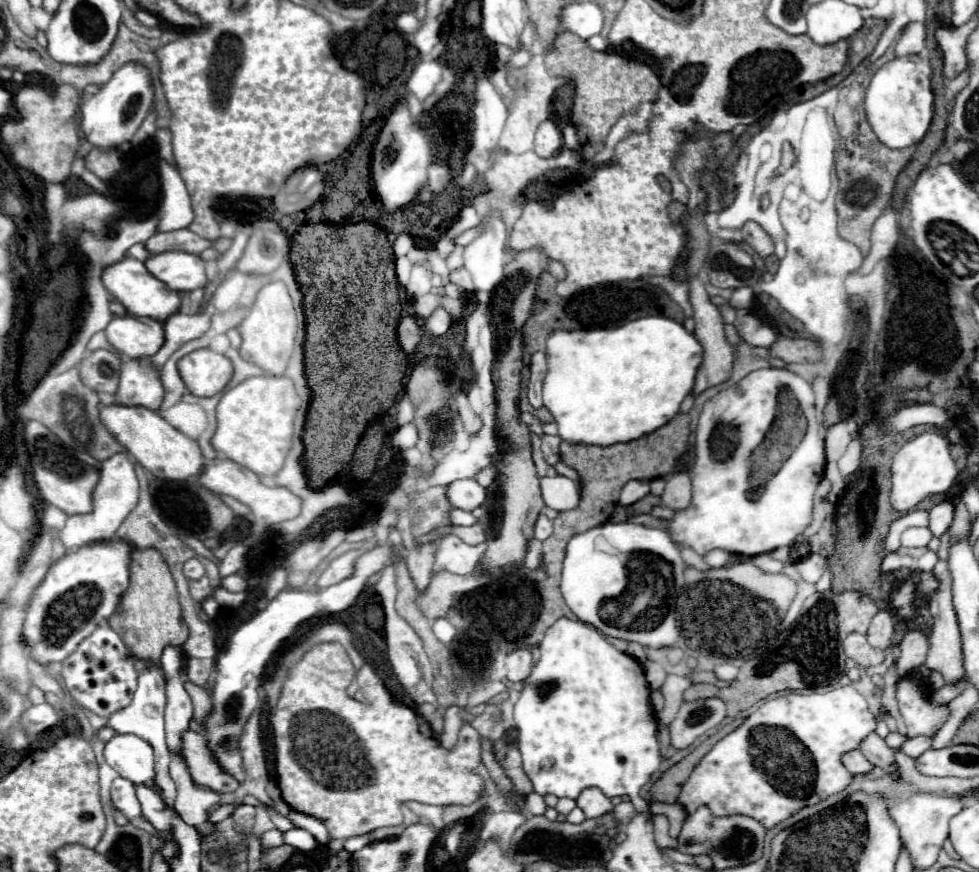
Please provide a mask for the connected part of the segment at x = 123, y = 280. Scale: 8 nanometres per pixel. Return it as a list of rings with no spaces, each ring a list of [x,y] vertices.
[[[130,256],[126,258],[128,260],[120,260],[102,270],[102,284],[106,286],[106,290],[134,316],[146,316],[162,322],[166,320],[166,316],[170,316],[170,312],[178,312],[182,302],[180,292],[166,288],[166,284],[162,284],[160,280],[154,280],[154,276],[146,272],[146,266],[140,260],[132,260]]]

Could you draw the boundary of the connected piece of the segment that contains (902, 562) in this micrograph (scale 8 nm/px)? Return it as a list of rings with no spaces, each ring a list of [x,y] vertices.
[[[886,554],[886,558],[882,560],[882,576],[888,576],[892,572],[898,572],[902,568],[916,568],[916,560],[912,560],[910,556],[894,556],[894,554]]]

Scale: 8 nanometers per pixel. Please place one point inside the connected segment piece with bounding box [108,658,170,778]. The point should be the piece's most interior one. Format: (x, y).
(144, 717)

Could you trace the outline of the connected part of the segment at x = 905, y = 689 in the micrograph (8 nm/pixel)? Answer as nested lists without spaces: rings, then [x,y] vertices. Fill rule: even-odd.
[[[910,672],[896,682],[896,702],[908,728],[908,738],[934,738],[950,716],[948,704],[934,704],[930,686],[916,672]]]

